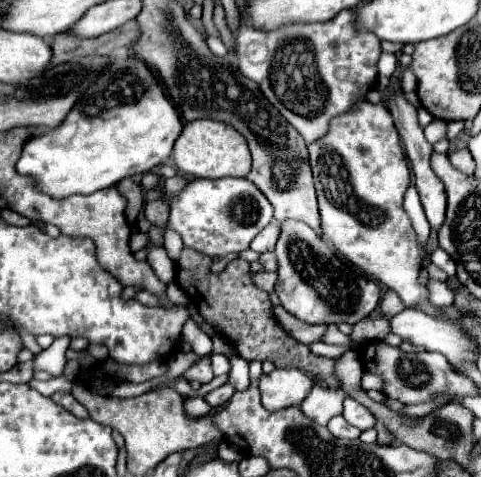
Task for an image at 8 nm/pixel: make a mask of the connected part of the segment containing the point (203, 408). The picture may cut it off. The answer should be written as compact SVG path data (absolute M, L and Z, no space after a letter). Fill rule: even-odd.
M188 397L184 401L184 411L192 419L202 419L202 417L206 417L206 415L212 413L212 407L206 405L206 401L202 397Z

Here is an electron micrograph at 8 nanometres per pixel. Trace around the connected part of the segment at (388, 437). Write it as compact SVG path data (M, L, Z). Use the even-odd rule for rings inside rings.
M376 419L374 429L378 431L378 443L380 445L396 445L396 437L384 427L384 423L378 423L378 419Z

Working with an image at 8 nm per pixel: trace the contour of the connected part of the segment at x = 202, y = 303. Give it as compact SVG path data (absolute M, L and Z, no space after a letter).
M184 247L180 257L176 259L176 283L186 293L190 303L200 311L206 323L214 327L216 333L226 337L238 351L238 355L246 361L272 361L276 367L296 367L306 371L308 375L324 381L332 389L340 389L340 381L334 377L334 359L318 357L310 351L308 345L290 337L272 313L272 303L266 291L258 289L252 283L250 263L244 259L234 259L226 265L224 271L210 271L212 259Z

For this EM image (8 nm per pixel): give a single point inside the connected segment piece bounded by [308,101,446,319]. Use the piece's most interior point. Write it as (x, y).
(361, 173)

